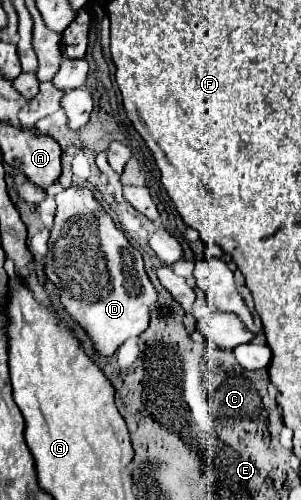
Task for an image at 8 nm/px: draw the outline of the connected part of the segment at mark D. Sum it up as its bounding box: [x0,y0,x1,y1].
[45,187,157,357]

